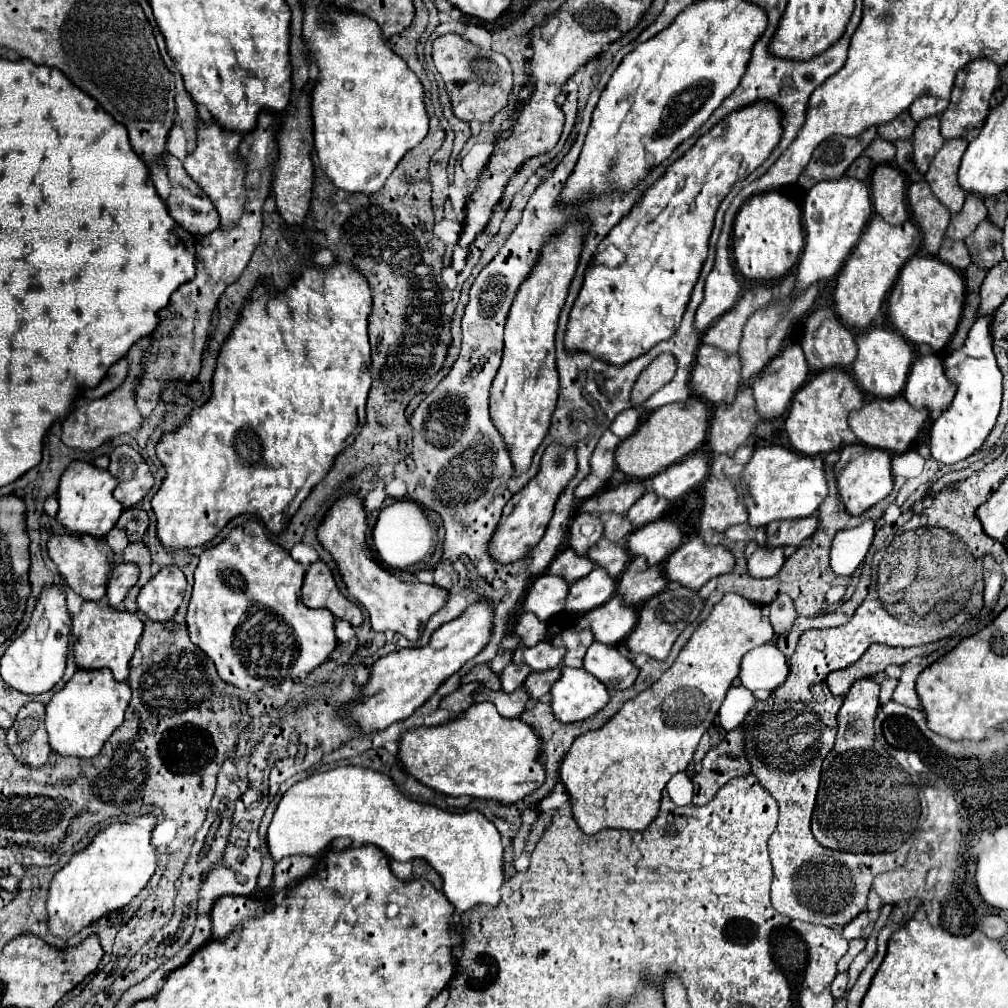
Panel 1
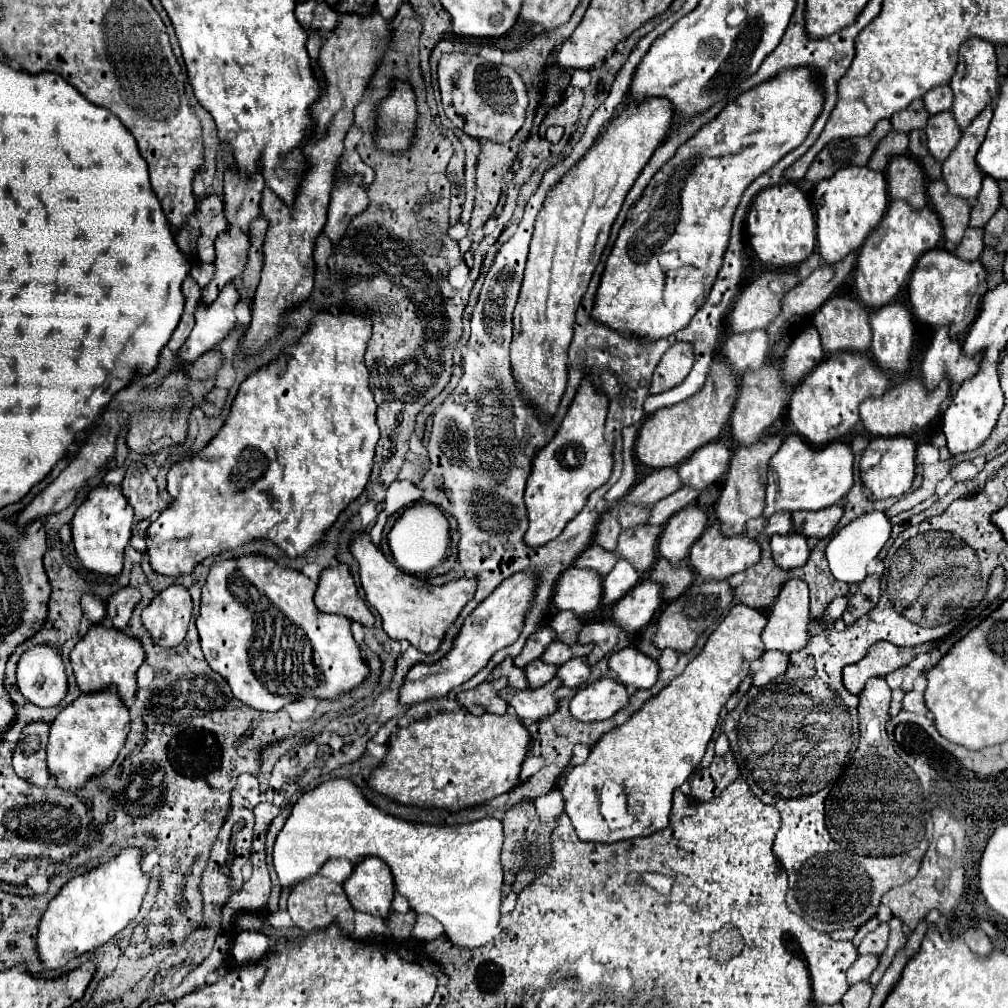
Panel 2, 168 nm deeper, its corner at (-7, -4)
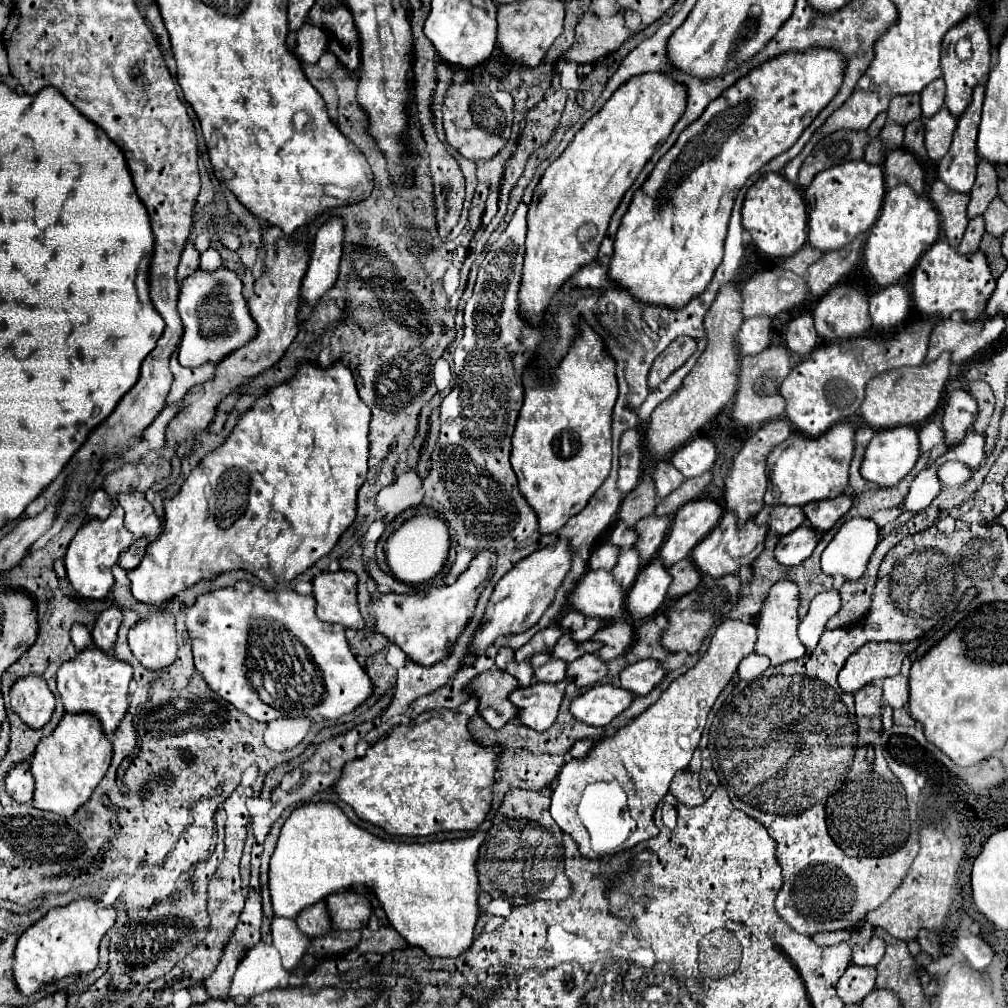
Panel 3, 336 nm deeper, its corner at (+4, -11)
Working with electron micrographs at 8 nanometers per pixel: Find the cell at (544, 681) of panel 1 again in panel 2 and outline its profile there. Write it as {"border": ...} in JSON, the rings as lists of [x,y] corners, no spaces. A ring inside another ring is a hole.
{"border":[[[574,657],[574,659],[566,661],[566,665],[558,667],[556,677],[562,677],[562,683],[566,687],[580,687],[590,677],[590,665],[584,657]]]}

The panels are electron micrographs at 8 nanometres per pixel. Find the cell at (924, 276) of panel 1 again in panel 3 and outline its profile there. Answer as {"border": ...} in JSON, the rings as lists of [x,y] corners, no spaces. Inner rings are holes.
{"border":[[[947,240],[935,242],[917,262],[911,278],[911,300],[915,308],[925,316],[947,318],[953,312],[963,312],[965,320],[981,318],[983,306],[995,288],[995,280],[989,272],[983,252],[957,254]]]}

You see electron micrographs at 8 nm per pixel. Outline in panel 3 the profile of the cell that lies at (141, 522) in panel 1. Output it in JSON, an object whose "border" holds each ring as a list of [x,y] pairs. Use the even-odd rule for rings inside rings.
{"border":[[[137,538],[135,544],[131,544],[131,548],[127,548],[127,552],[123,552],[123,556],[119,556],[119,566],[125,568],[125,570],[131,570],[131,568],[139,566],[147,544],[149,544],[147,538]]]}

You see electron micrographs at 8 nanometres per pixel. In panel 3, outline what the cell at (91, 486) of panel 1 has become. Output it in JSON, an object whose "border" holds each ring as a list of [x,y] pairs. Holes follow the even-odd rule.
{"border":[[[113,506],[109,518],[99,520],[99,518],[89,518],[73,536],[67,554],[65,554],[65,568],[67,568],[67,578],[71,586],[81,592],[85,598],[105,598],[111,584],[113,584],[113,574],[111,566],[117,562],[119,554],[131,546],[135,536],[125,528],[123,524],[123,508]]]}

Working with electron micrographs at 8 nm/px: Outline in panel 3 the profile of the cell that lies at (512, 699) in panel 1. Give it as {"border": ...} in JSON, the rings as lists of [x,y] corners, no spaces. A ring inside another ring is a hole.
{"border":[[[567,680],[557,684],[539,682],[527,688],[513,690],[509,700],[519,710],[517,712],[519,722],[537,732],[545,732],[557,718],[565,686],[567,686]]]}

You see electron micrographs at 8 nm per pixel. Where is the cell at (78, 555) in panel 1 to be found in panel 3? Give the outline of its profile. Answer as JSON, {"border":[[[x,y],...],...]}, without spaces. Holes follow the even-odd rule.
{"border":[[[73,624],[73,628],[71,628],[71,642],[75,644],[77,652],[81,652],[87,646],[91,646],[93,644],[93,638],[91,638],[91,632],[87,630],[87,626]]]}

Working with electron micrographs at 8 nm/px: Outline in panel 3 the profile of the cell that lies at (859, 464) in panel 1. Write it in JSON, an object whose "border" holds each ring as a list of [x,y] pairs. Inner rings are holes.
{"border":[[[915,428],[879,430],[865,450],[861,462],[861,476],[881,488],[893,488],[895,484],[899,484],[899,480],[903,480],[911,472],[917,458],[919,458],[919,438]]]}

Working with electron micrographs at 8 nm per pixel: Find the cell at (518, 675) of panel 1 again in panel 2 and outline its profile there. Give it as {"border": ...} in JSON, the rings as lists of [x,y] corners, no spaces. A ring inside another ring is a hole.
{"border":[[[536,659],[532,661],[530,665],[526,665],[526,675],[528,675],[528,687],[540,687],[540,685],[546,685],[554,675],[556,675],[556,669],[554,665],[546,665],[542,659]]]}

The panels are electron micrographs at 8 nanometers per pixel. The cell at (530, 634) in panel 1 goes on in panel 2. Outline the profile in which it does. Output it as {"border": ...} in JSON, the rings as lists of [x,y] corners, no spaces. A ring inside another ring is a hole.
{"border":[[[560,611],[560,613],[552,619],[550,627],[556,631],[556,637],[558,637],[560,641],[566,641],[566,643],[574,645],[574,643],[578,641],[578,633],[582,631],[584,623],[582,623],[572,611]]]}

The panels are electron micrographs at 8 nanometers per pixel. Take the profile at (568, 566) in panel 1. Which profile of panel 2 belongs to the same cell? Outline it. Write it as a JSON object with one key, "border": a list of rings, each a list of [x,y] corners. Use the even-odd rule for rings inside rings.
{"border":[[[592,543],[580,557],[578,561],[574,563],[576,567],[586,567],[586,569],[594,569],[602,575],[608,575],[612,571],[612,567],[616,565],[618,561],[618,555],[612,553],[612,551],[606,551],[604,547]]]}

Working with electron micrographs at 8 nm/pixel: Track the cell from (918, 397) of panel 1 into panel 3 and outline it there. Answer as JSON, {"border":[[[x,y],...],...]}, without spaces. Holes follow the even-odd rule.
{"border":[[[961,312],[951,314],[935,324],[923,364],[937,360],[943,352],[951,356],[953,364],[963,364],[979,350],[985,350],[1005,330],[1005,318],[995,316],[991,320],[965,322]]]}

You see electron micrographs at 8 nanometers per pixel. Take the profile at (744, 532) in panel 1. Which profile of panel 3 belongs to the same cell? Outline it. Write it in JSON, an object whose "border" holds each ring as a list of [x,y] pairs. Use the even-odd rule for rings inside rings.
{"border":[[[767,506],[767,526],[769,530],[777,532],[779,536],[793,532],[803,524],[803,510],[801,508],[779,508],[779,506]]]}

